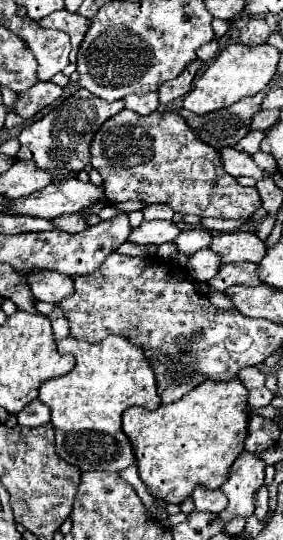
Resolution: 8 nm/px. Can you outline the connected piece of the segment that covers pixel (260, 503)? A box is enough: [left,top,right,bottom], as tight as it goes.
[255,487,267,521]

